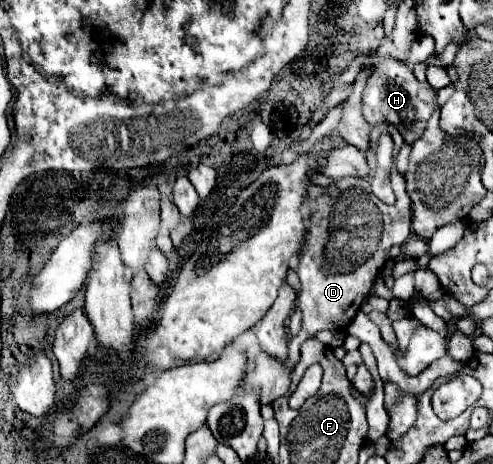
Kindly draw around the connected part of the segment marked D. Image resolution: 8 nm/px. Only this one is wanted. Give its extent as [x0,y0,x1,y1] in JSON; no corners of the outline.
[245,168,411,404]

